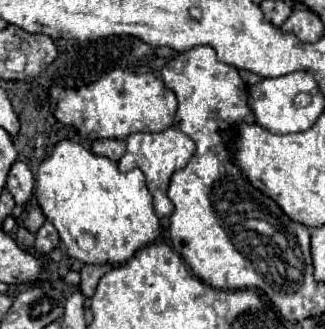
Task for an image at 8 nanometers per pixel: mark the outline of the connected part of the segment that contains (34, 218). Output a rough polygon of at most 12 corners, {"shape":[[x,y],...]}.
{"shape":[[34,206],[26,218],[24,228],[32,234],[44,224],[40,206]]}

